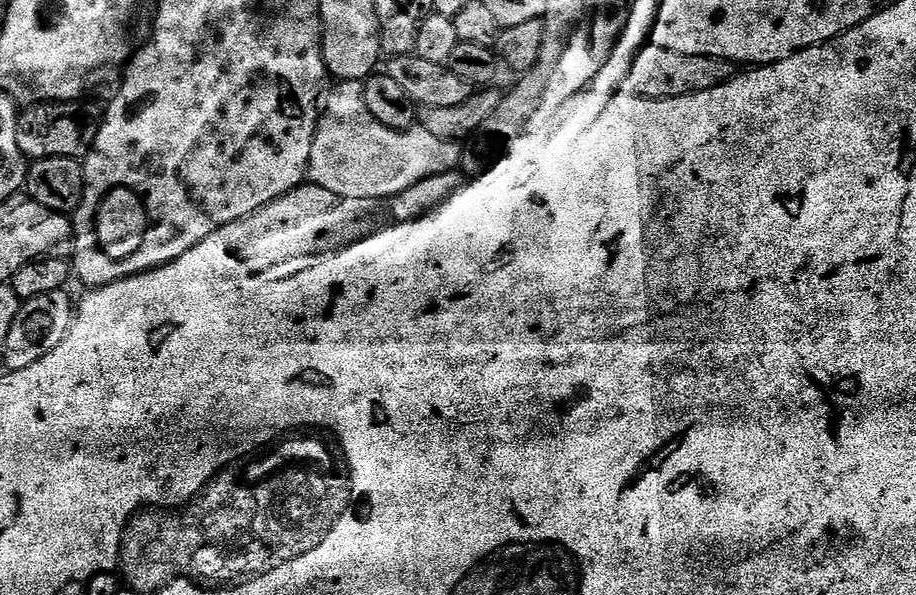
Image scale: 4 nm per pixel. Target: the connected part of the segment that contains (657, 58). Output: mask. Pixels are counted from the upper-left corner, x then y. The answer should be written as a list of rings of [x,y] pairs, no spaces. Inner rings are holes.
[[[651,42],[645,43],[645,48],[640,48],[628,60],[628,65],[619,72],[615,66],[609,67],[603,73],[602,80],[608,84],[616,84],[615,91],[626,96],[647,96],[650,100],[665,100],[667,96],[689,96],[702,90],[710,90],[714,86],[724,84],[737,75],[737,65],[731,60],[719,60],[713,56],[691,56],[678,54],[674,50],[666,50],[662,46],[654,46]]]

